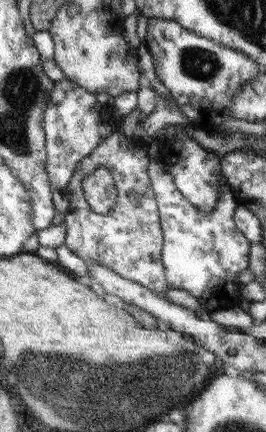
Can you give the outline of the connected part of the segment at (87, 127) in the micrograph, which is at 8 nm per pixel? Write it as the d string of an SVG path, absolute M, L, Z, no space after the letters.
M70 80L55 83L55 90L52 91L43 114L46 171L52 187L56 187L56 191L64 191L78 163L98 147L101 139L120 128L112 106L100 103L95 93L88 92Z

